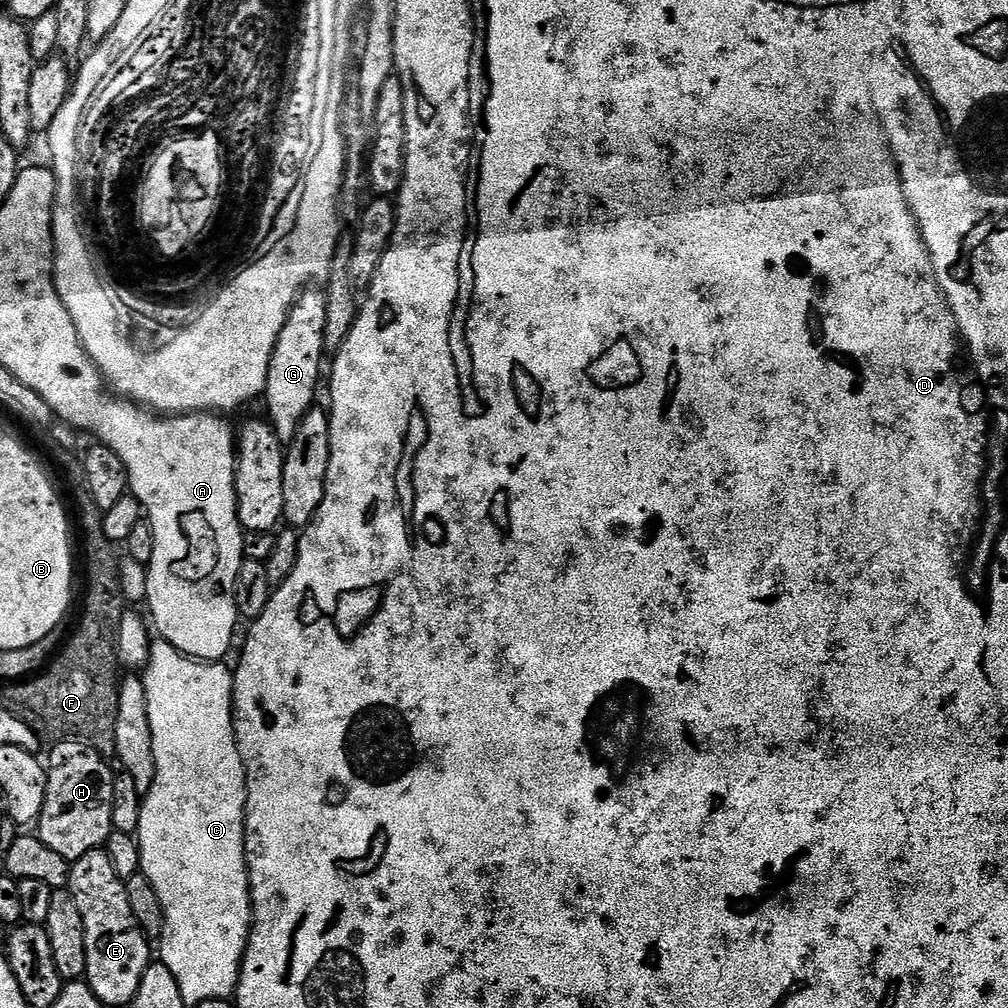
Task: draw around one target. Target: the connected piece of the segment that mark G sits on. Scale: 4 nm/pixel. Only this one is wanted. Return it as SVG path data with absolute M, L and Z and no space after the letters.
M316 290L301 292L288 312L286 326L282 326L282 334L278 334L274 354L270 358L270 370L262 397L262 403L268 407L266 419L286 446L294 438L294 434L298 434L302 418L306 418L306 414L317 403L316 391L320 388L320 367L323 366L326 355L324 331L328 297L323 291L312 291Z

